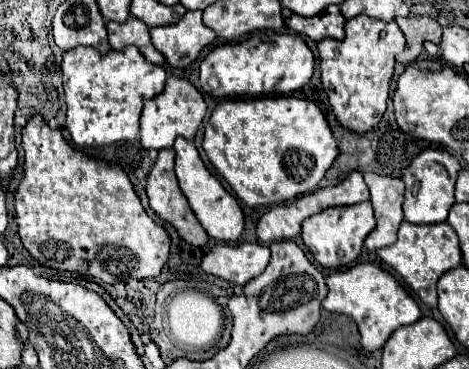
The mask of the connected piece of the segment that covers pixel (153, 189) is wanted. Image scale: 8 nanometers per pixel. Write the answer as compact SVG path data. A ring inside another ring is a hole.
M166 148L166 150L160 150L158 158L156 158L156 164L154 168L150 170L148 174L148 184L146 184L146 194L148 194L148 200L150 200L150 208L154 210L156 216L160 216L162 220L170 222L178 234L192 246L204 246L208 244L210 236L206 234L206 230L202 228L202 224L198 222L198 218L194 216L186 196L182 194L180 186L178 186L178 180L174 176L174 150L172 148Z

